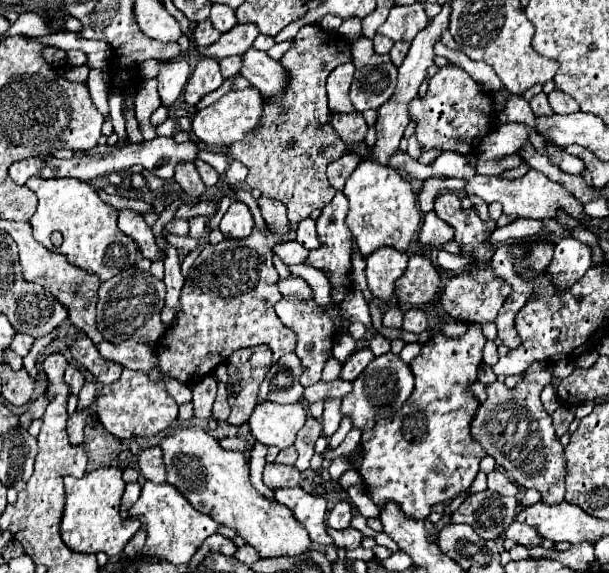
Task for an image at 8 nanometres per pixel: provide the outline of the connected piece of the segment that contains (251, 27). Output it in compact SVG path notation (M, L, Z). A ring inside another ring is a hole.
M254 22L236 24L232 30L224 32L218 42L214 42L206 48L198 48L198 50L202 56L210 56L216 60L232 56L232 54L244 54L246 50L252 48L252 42L256 40L258 34L260 32L258 32L258 26Z

